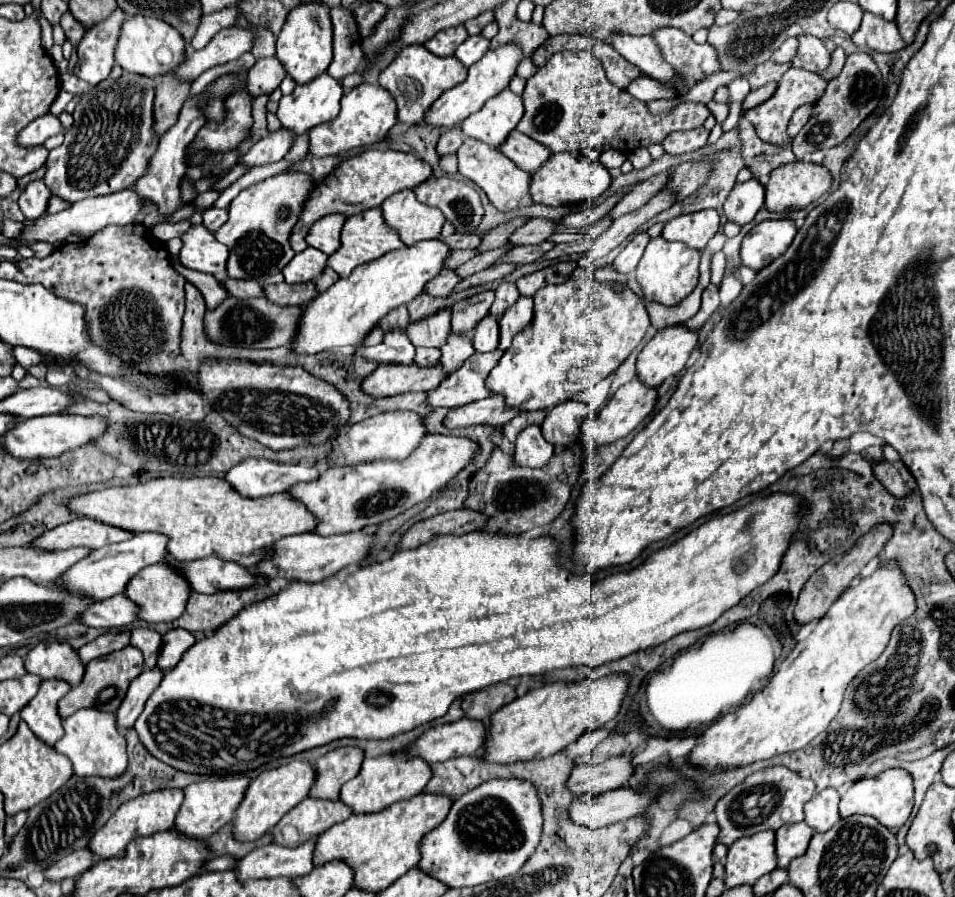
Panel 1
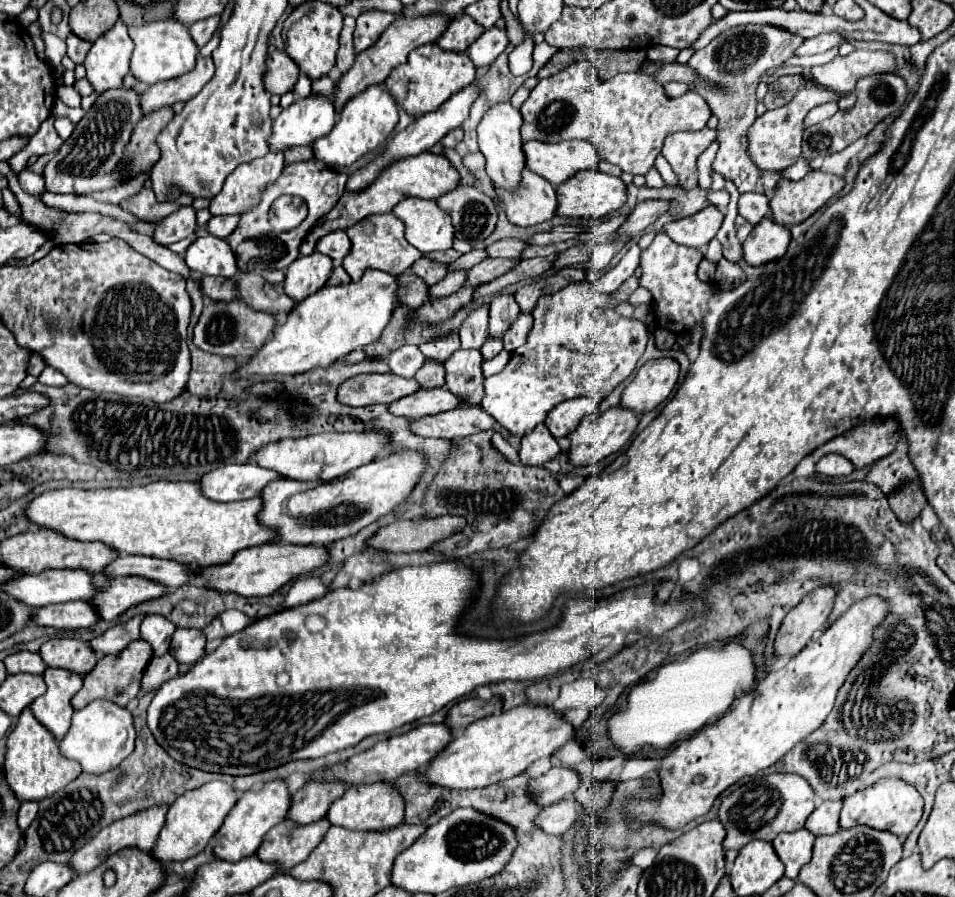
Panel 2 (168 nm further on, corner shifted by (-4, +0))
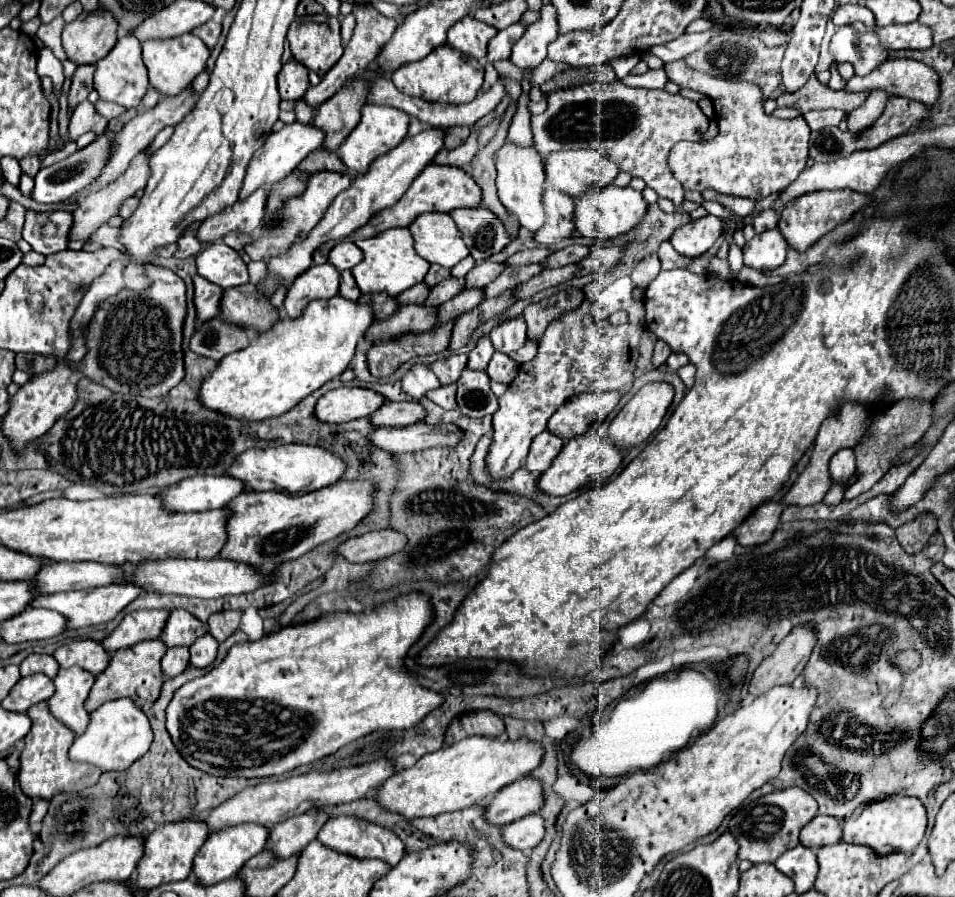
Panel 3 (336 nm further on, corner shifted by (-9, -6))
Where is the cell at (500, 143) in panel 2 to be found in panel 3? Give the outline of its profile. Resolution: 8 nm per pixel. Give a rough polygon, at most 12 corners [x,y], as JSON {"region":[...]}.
{"region":[[533,148],[495,154],[503,206],[529,232],[545,222],[545,172]]}

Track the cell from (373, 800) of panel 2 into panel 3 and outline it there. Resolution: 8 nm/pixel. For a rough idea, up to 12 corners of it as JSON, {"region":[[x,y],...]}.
{"region":[[329,818],[319,842],[395,866],[405,846],[391,828]]}

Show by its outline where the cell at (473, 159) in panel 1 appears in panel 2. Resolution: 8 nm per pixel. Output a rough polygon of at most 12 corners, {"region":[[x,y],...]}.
{"region":[[524,170],[520,194],[496,194],[516,226],[556,214],[554,186]]}

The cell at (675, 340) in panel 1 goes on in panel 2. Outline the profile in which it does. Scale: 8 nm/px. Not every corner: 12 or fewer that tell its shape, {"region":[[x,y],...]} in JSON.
{"region":[[650,360],[620,406],[642,416],[672,394],[678,362]]}

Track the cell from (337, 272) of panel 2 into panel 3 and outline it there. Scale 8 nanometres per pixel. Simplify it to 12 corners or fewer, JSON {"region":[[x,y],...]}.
{"region":[[351,270],[341,272],[339,294],[357,300],[361,290],[355,284]]}

